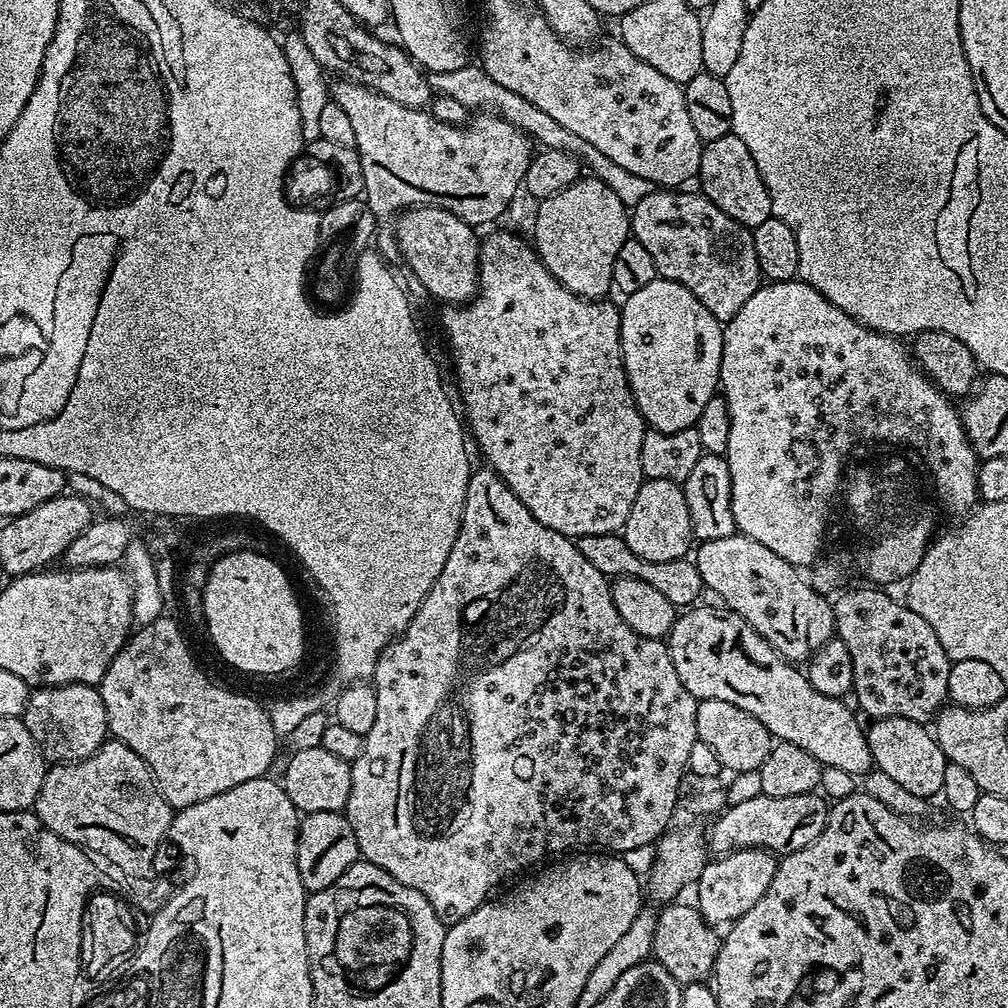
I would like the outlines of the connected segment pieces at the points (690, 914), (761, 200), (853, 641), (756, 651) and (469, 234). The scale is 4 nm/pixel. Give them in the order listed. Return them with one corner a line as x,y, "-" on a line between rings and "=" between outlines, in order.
665,903
661,907
664,909
655,913
652,956
659,964
666,966
668,973
683,986
707,981
713,975
721,937
715,927
705,923
691,903
688,903
689,905
680,903
=
729,134
707,141
700,154
699,180
698,188
703,196
714,202
722,214
730,214
734,222
746,228
757,228
773,215
770,194
762,182
762,174
758,174
758,166
754,166
754,158
750,158
750,150
746,150
742,138
=
867,586
868,588
856,588
844,593
837,601
833,601
833,612
835,614
835,635
837,639
846,646
850,651
851,664
852,664
852,685
853,685
853,697
856,696
858,704
860,706
859,711
863,714
868,714
869,719
880,719
882,717
906,717
911,721
918,721
920,723
929,723
943,707
943,704
948,698
948,674
952,666
952,661
944,651
942,644
938,640
938,636
929,625
927,621
923,621
918,614
915,614
908,607
907,603
903,601
896,601
890,595
884,593
883,589
876,586
=
692,606
681,611
676,617
674,626
666,637
668,653
674,662
674,670
678,670
678,678
682,678
682,686
690,690
697,701
717,700
730,702
738,706
738,710
746,710
746,714
754,714
762,726
777,741
785,740
794,746
806,750
823,767
834,766
838,770
846,770
853,778
863,778
873,771
872,755
868,745
865,725
856,721
857,713
844,705
843,699
827,696
814,686
810,686
807,675
800,672
795,663
784,659
780,653
766,642
738,614
729,612
723,607
700,608
=
421,204
403,209
395,217
394,235
396,245
400,248
399,259
408,263
412,276
433,296
436,300
445,300
443,303
448,306
463,306
477,295
480,286
480,245
481,241
476,240
477,229
467,224
458,214
450,214
445,208
435,208
429,204

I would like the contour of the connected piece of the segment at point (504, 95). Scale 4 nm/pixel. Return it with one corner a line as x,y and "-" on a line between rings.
469,62
459,67
458,70
436,72
436,80
428,80
433,91
443,96
454,98
460,102
467,110
477,110
480,112
489,112
500,115
504,121
510,122
515,128
523,132
524,135
536,141
541,147
562,150
579,160
581,165
597,180
606,183
610,190
614,190
614,194
620,198
625,207
631,208
637,205
642,198
646,198
656,190
656,186
649,179
641,178
638,174
633,174
628,170
618,166
616,162
607,158
606,154
602,154
600,150
595,149
586,138
581,138
578,134
571,133
566,126
561,126
550,114
543,113
542,110
534,106
532,102
528,102
521,95
514,94
513,91
506,90
499,86
498,82
494,82
484,68
478,64

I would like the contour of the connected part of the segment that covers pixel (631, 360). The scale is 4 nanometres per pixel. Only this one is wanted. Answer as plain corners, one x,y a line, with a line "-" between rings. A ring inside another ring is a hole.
663,278
651,280
647,286
642,286
642,290
634,290
634,294
624,296
622,302
624,304
622,303
620,308
620,345
622,346
624,369
628,375
630,390
636,399
638,410
644,416
645,425
653,432
665,432
666,434
674,434
678,430
695,428
698,418
702,418
702,410
706,410
706,402
710,402
710,398
717,395
720,388
722,342
724,341
724,329
721,321
716,320
714,314
710,314
710,310
706,310
706,306
702,306
702,302
698,302
698,298
694,298
694,294
690,294
690,290
686,290
686,286

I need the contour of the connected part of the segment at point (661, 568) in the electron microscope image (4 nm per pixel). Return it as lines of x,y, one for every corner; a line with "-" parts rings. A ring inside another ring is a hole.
611,532
610,534
586,534
576,540
578,550
599,570
603,576
615,578
617,576
633,576
640,578
642,582
650,582
654,590
662,590
666,598
677,610
687,609
695,605
700,592
705,591
702,578
698,574
695,563
691,559
675,560
674,562
646,562
626,546
623,535

